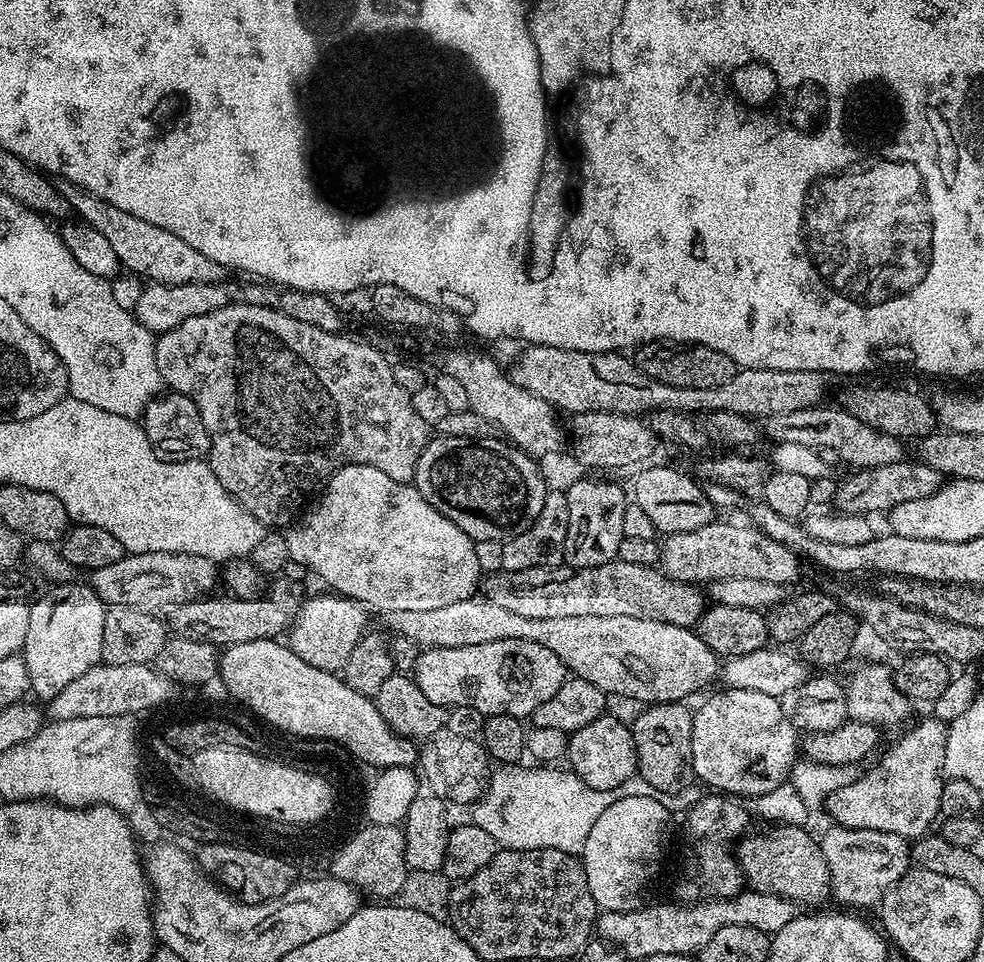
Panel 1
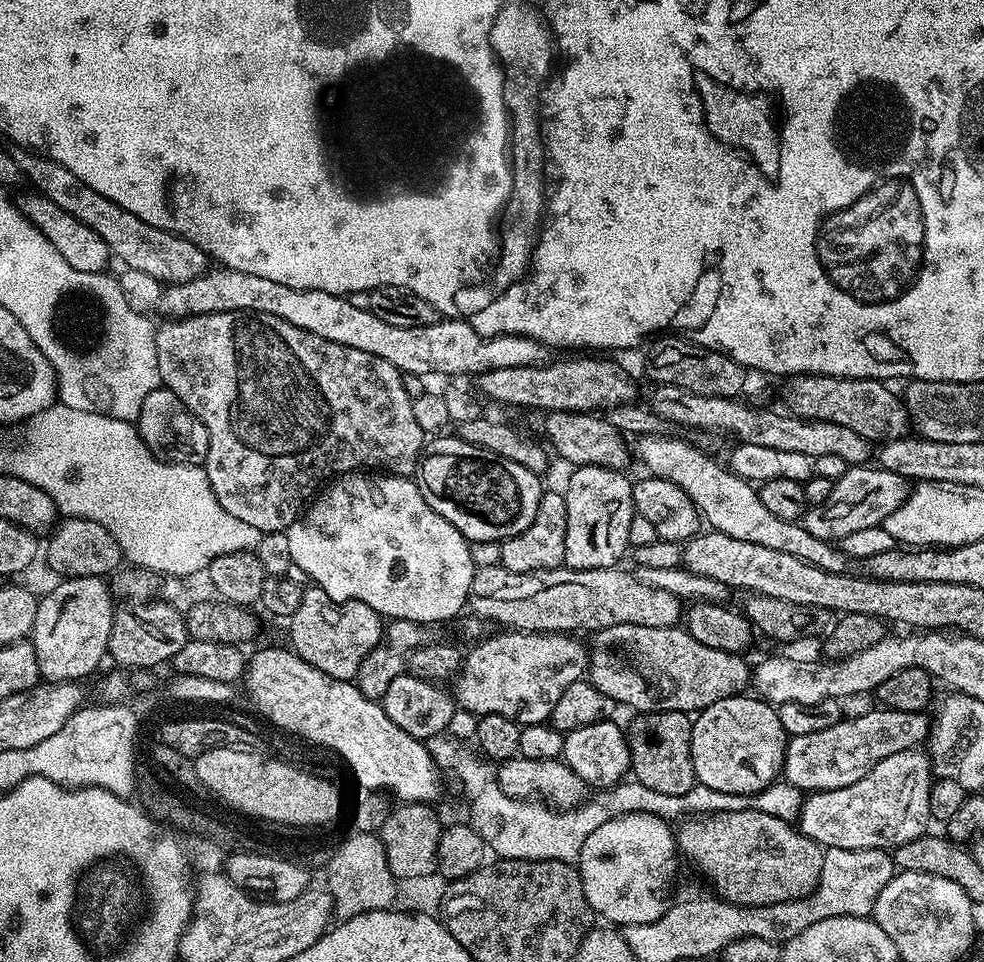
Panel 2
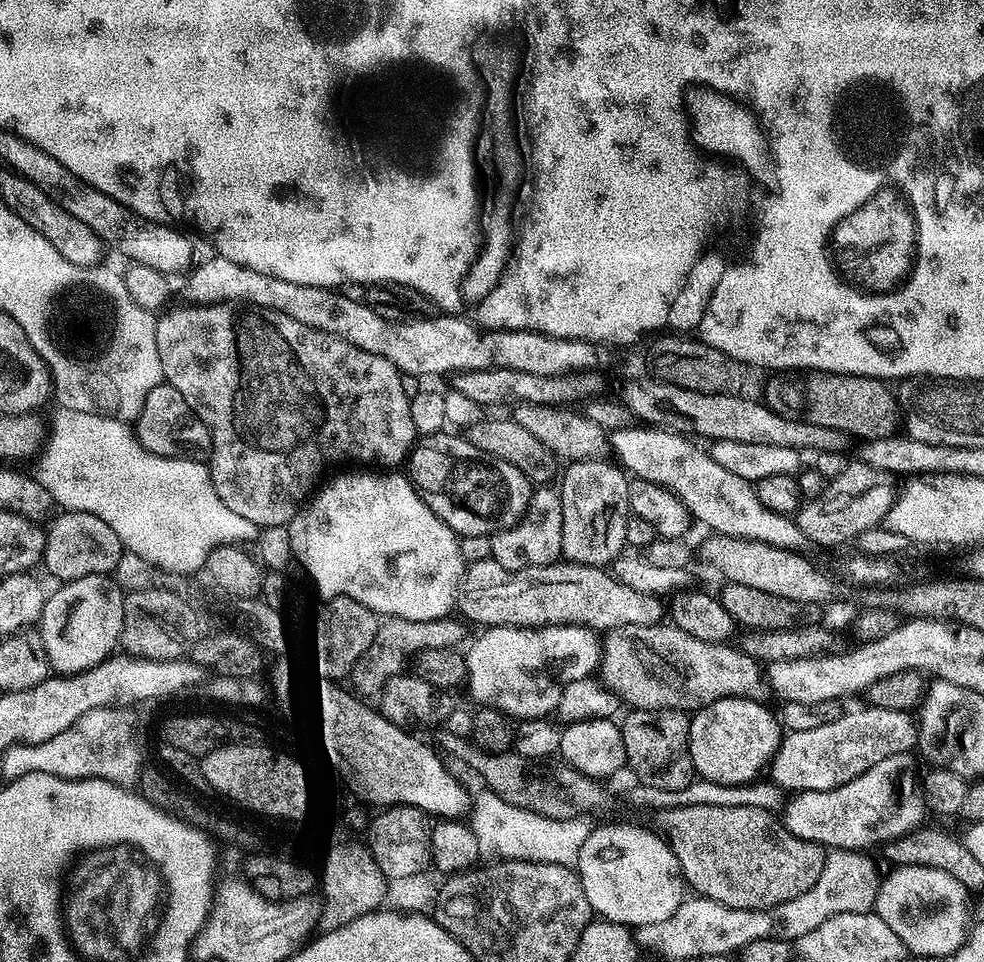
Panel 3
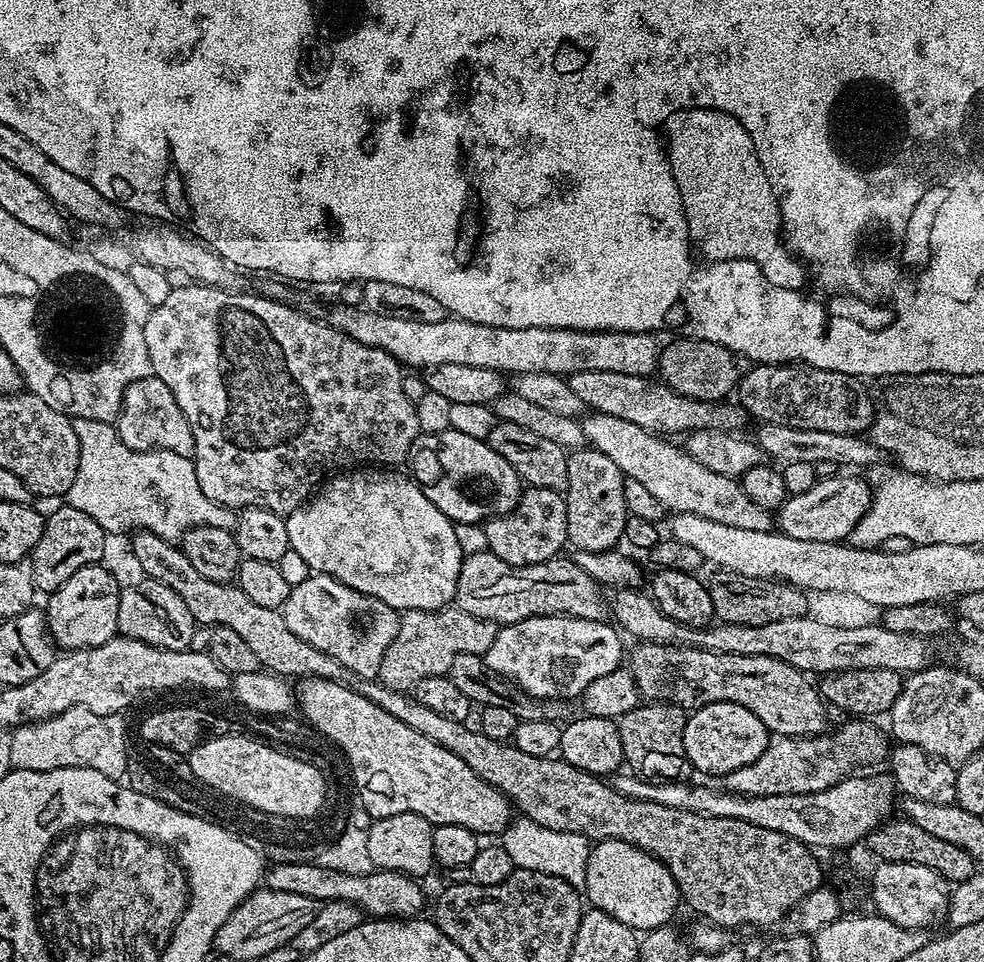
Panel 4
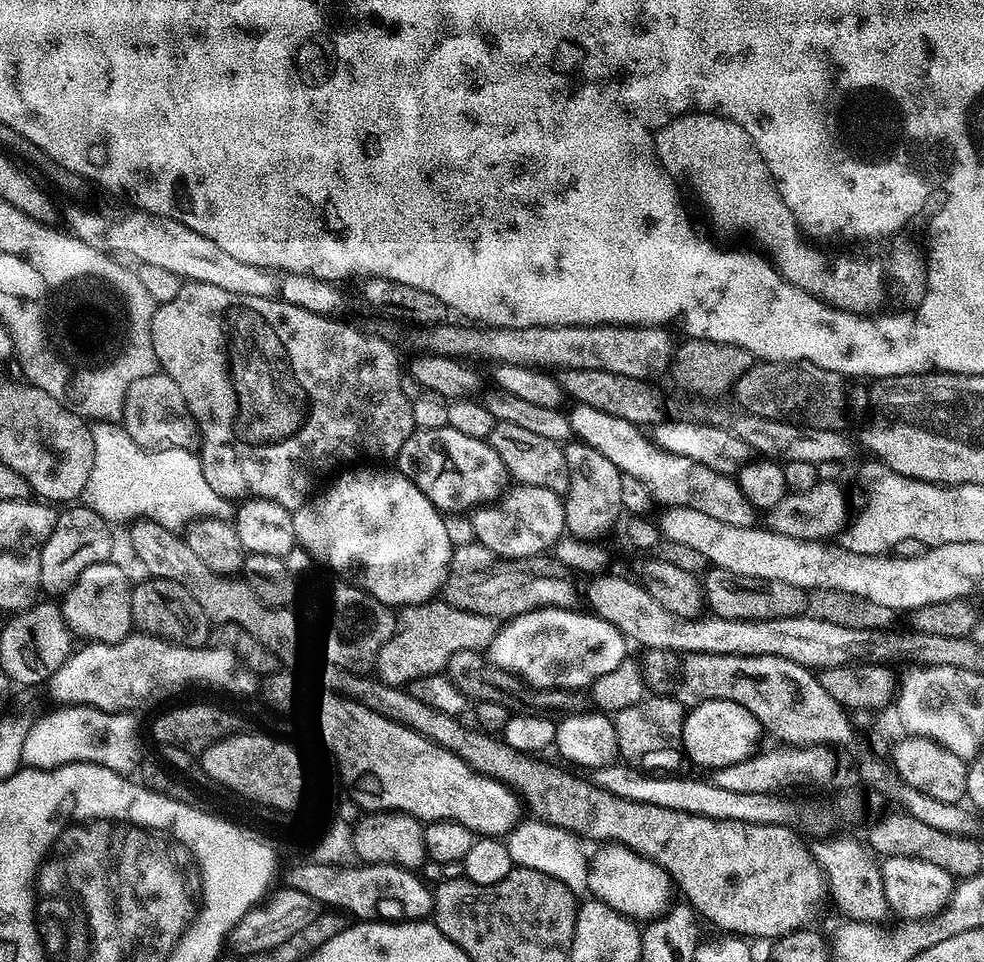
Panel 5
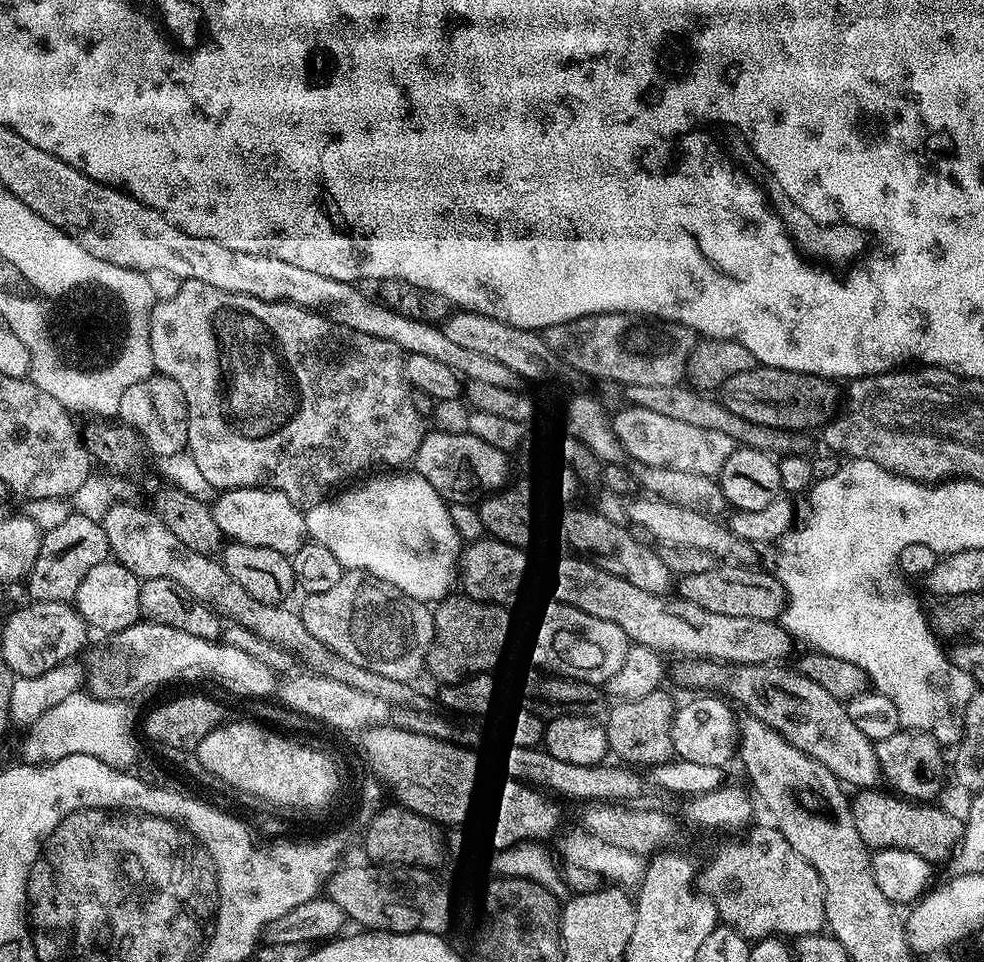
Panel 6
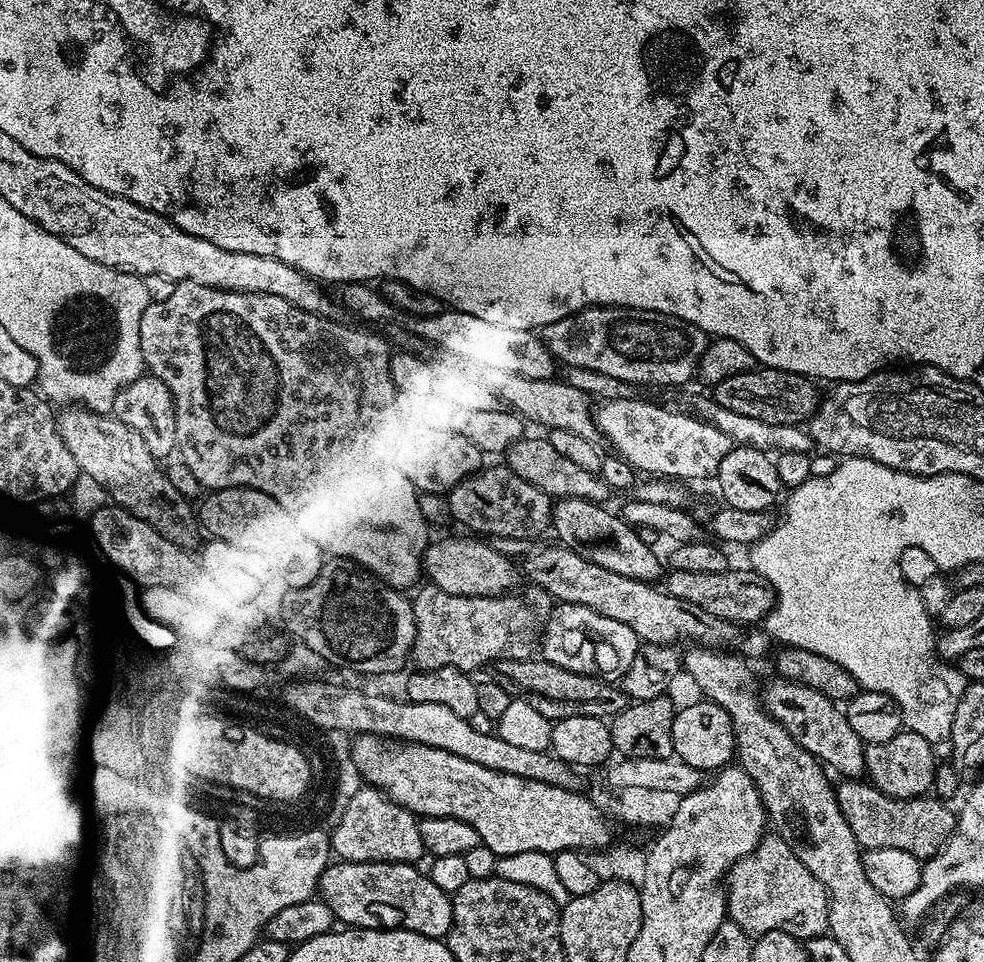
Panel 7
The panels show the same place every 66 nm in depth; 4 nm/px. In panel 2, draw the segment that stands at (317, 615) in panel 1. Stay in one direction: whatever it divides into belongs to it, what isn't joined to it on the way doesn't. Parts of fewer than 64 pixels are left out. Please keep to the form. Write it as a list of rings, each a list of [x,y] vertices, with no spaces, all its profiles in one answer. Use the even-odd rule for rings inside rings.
[[[304,588],[298,610],[287,621],[291,651],[335,680],[355,681],[362,658],[382,642],[385,621],[379,612],[357,600],[331,600],[321,588]]]

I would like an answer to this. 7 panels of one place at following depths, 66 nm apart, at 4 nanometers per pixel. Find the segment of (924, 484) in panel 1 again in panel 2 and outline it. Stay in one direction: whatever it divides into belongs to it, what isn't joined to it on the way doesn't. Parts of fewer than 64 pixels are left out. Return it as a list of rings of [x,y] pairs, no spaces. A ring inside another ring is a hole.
[[[850,466],[842,478],[834,481],[830,498],[821,504],[813,504],[802,517],[802,523],[814,538],[829,542],[838,542],[846,534],[855,534],[858,530],[879,528],[898,506],[908,497],[910,484],[907,479],[879,466]]]

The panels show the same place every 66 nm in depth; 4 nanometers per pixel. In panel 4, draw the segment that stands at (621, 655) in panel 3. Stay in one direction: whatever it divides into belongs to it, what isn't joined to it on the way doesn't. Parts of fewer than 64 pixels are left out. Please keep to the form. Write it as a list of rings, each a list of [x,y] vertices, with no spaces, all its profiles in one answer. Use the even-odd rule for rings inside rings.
[[[640,642],[635,645],[632,657],[627,657],[627,667],[632,669],[632,677],[645,701],[658,704],[677,704],[685,710],[695,710],[714,702],[734,702],[746,706],[768,727],[769,733],[777,736],[807,737],[827,733],[828,712],[820,689],[811,684],[809,677],[781,660],[769,656],[743,656],[742,654],[722,654],[705,648],[694,648],[686,644],[650,644]]]

